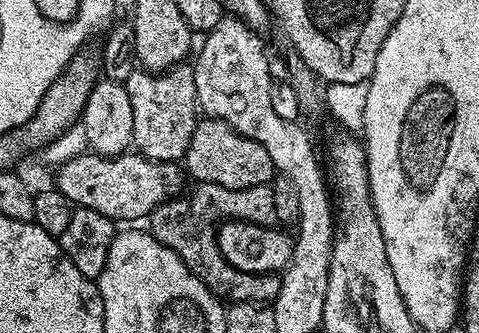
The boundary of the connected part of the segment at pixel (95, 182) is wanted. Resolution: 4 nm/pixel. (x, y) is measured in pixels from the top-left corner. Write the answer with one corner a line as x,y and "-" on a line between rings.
85,151
58,166
54,173
54,188
59,189
72,206
101,211
101,215
116,223
142,222
139,221
142,217
143,220
150,218
157,206
170,197
179,196
185,189
185,173
176,162
151,161
135,151
122,153
119,157
100,157

